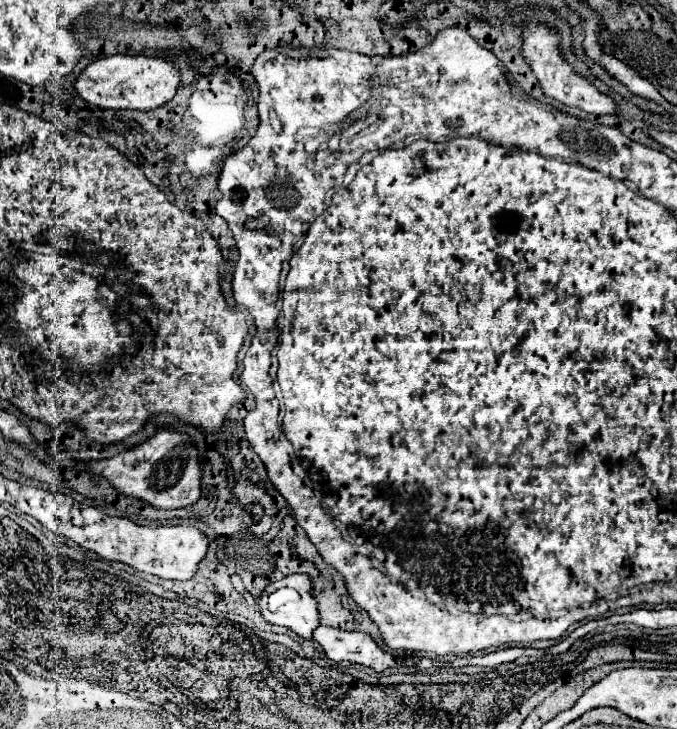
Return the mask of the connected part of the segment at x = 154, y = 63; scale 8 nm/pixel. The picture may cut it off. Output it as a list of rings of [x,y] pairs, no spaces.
[[[117,54],[105,56],[91,62],[83,74],[75,82],[75,90],[79,96],[99,108],[113,108],[113,110],[155,110],[167,104],[179,86],[179,66],[175,62],[159,60],[153,56],[131,56],[131,54]]]

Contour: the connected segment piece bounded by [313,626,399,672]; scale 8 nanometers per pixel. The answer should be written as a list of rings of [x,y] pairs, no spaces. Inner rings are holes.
[[[319,626],[313,632],[313,640],[335,662],[341,662],[341,660],[357,662],[357,664],[373,668],[375,672],[383,672],[387,668],[399,666],[397,660],[393,658],[393,654],[381,650],[377,646],[377,642],[371,636],[367,636],[365,632]],[[379,668],[383,668],[383,670],[379,670]]]

